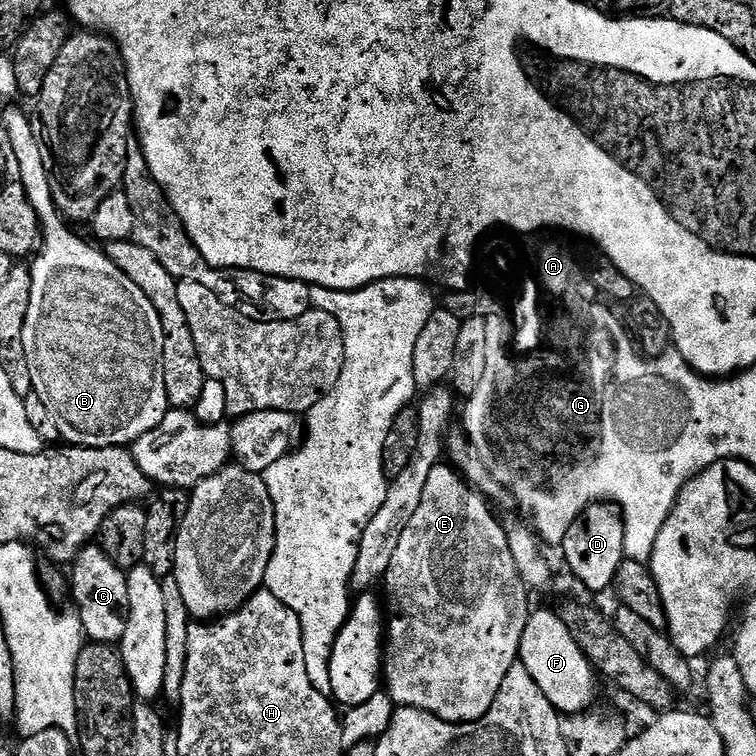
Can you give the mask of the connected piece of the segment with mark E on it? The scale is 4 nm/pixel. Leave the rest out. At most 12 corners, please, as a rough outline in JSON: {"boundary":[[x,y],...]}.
{"boundary":[[444,462],[386,570],[382,684],[472,726],[530,592]]}

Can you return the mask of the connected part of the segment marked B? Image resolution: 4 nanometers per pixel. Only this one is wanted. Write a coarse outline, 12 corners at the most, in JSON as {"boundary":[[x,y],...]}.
{"boundary":[[6,113],[42,229],[24,353],[79,447],[170,411],[154,302],[67,228]]}

